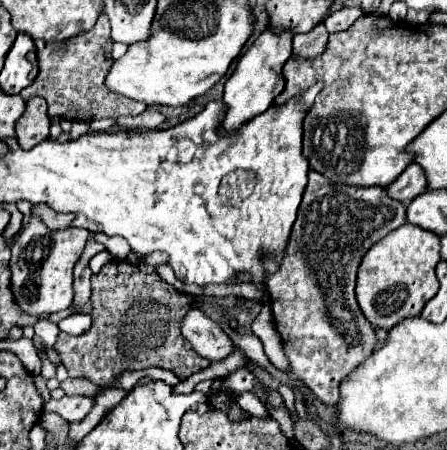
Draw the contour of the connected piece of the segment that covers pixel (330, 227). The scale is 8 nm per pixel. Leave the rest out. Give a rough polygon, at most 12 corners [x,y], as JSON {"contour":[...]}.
{"contour":[[310,171],[266,275],[292,377],[338,405],[376,349],[354,285],[406,223],[382,187]]}

